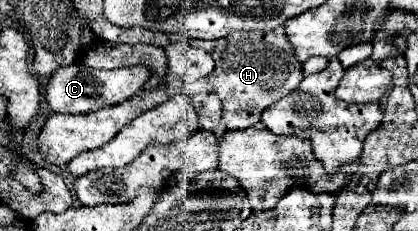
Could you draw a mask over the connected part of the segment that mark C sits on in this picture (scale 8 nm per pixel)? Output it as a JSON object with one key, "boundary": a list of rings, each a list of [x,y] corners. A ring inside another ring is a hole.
{"boundary":[[[73,63],[69,67],[57,69],[51,75],[51,79],[47,83],[45,101],[49,103],[49,107],[55,113],[71,113],[71,115],[93,113],[93,111],[99,111],[109,105],[117,105],[117,103],[133,97],[147,79],[149,79],[149,69],[143,65],[121,67],[115,71],[97,71],[97,69],[89,69],[87,65]]]}

